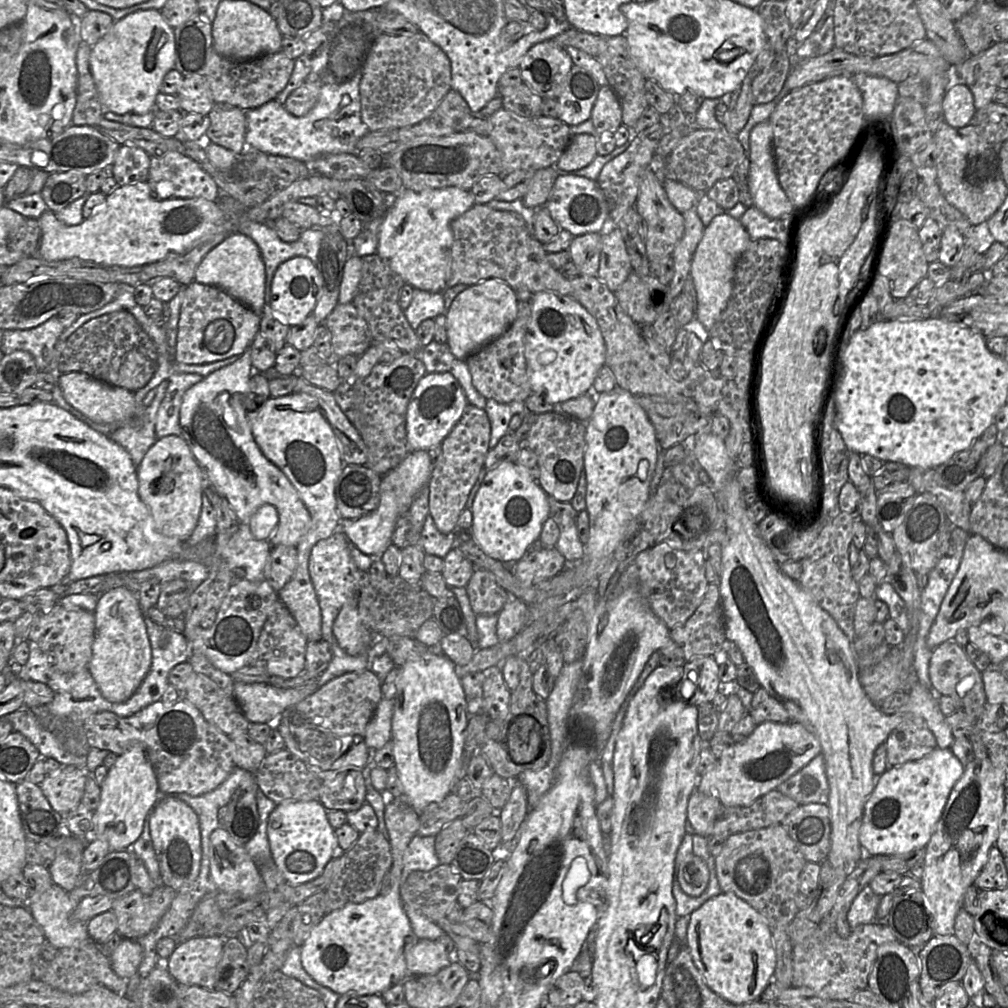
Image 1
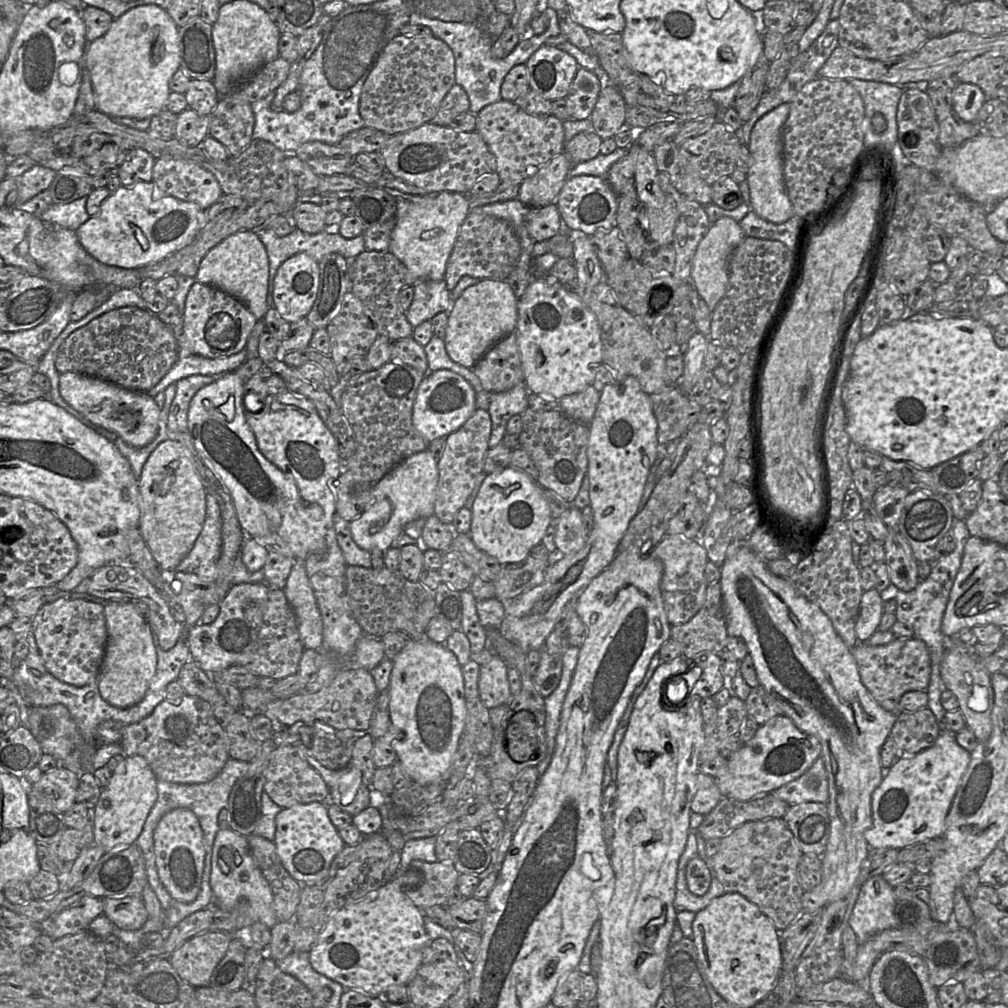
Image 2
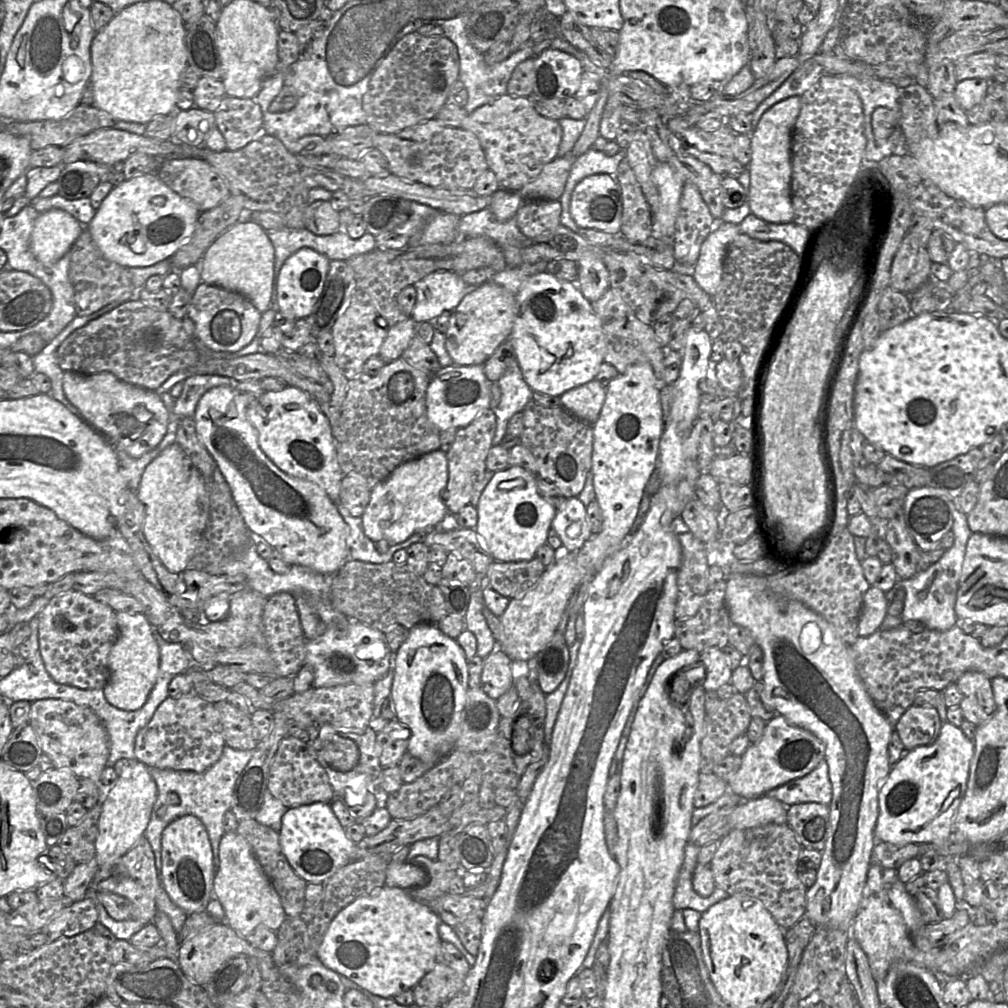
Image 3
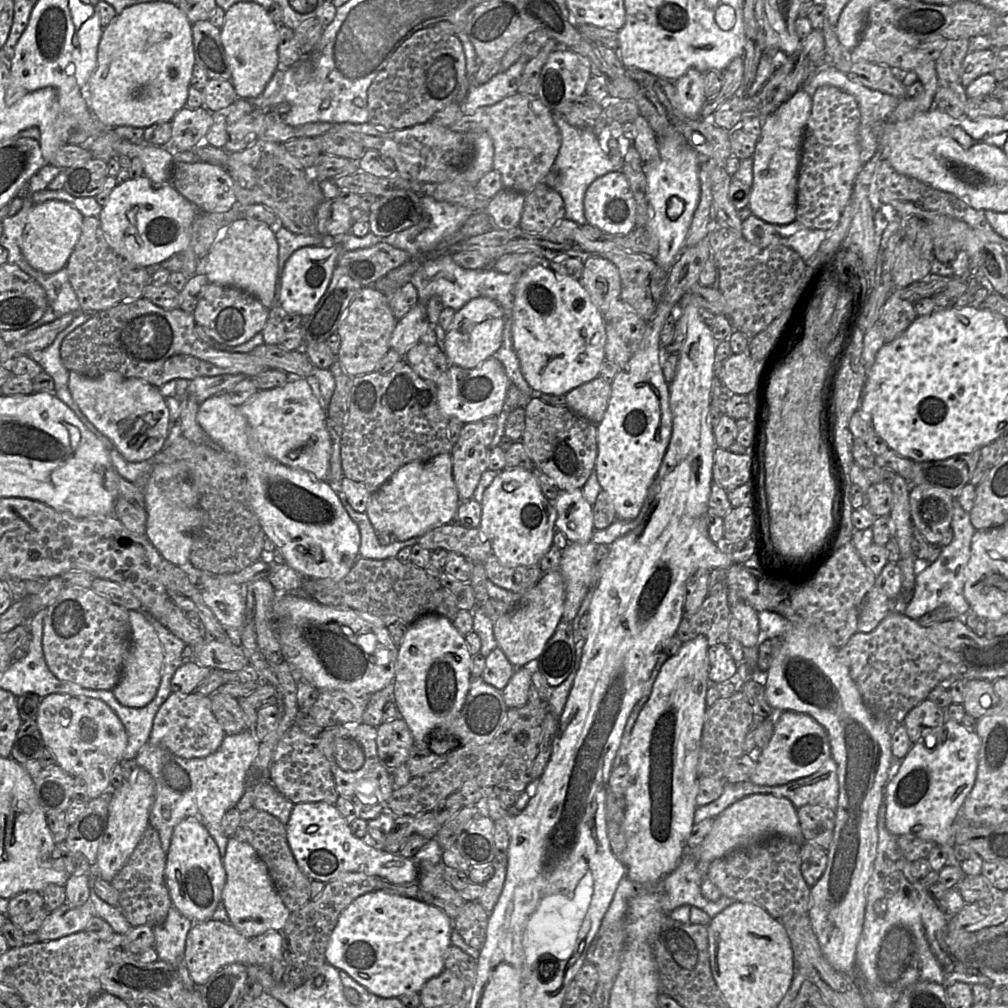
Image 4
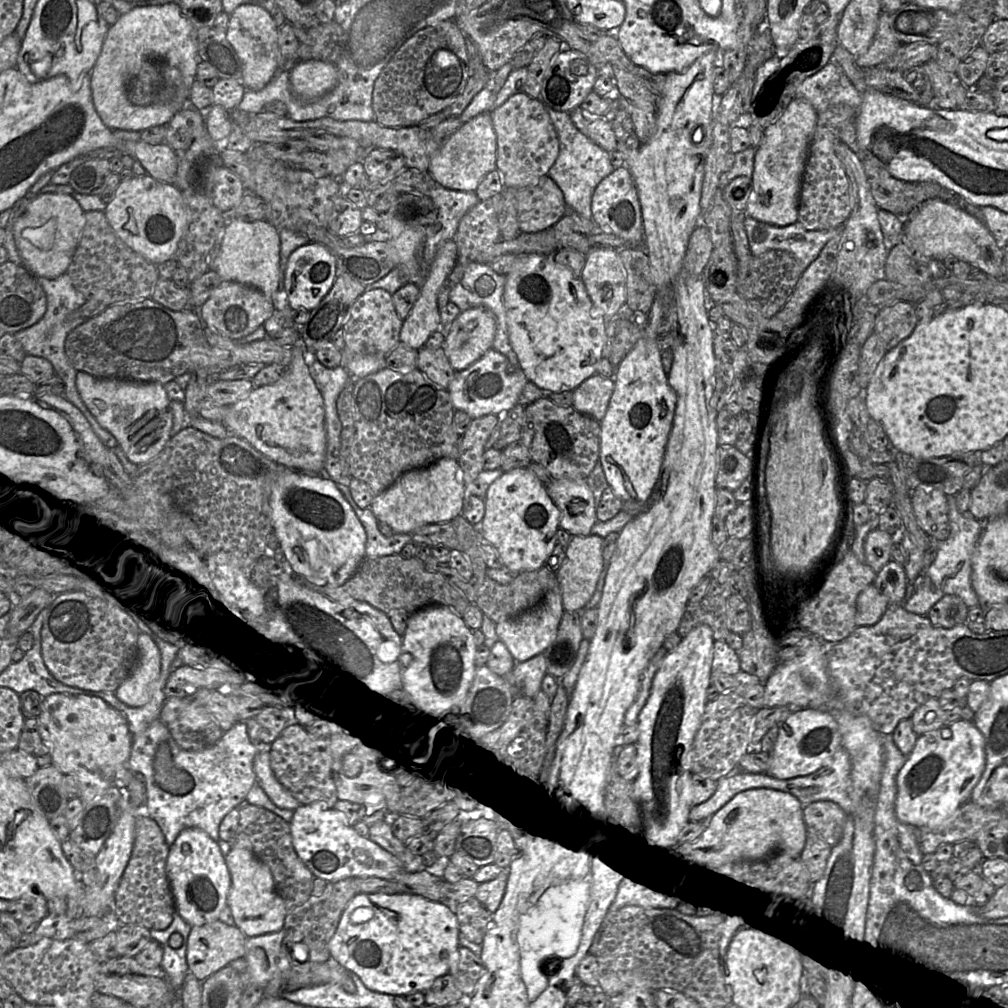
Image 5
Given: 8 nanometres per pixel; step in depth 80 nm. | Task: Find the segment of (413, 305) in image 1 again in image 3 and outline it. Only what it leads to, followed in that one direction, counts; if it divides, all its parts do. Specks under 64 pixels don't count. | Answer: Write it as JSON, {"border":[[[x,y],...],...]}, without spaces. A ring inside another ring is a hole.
{"border":[[[453,271],[433,272],[414,285],[416,303],[410,318],[416,323],[436,320],[444,311],[453,312],[462,299],[479,285],[466,284]]]}

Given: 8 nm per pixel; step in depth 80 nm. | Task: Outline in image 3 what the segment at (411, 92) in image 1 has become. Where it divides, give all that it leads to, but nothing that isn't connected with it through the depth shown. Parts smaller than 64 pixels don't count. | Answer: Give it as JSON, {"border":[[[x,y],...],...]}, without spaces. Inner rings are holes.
{"border":[[[417,31],[403,36],[371,77],[363,96],[367,125],[376,133],[394,134],[435,119],[459,79],[456,45],[445,36],[424,36]]]}

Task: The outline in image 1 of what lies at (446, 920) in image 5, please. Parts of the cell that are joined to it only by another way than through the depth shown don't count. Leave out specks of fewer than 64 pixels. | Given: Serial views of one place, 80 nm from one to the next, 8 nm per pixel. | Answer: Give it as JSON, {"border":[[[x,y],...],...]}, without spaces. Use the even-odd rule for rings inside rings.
{"border":[[[401,879],[392,881],[386,895],[377,895],[362,903],[351,903],[325,915],[301,946],[304,970],[320,985],[339,995],[355,992],[358,995],[381,994],[388,987],[407,979],[406,957],[419,938],[414,934],[404,910],[400,894]]]}

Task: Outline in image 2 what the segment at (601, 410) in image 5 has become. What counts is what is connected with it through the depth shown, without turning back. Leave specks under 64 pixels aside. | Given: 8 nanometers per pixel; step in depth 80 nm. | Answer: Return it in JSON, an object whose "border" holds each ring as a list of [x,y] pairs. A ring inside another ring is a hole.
{"border":[[[592,385],[583,391],[564,396],[558,400],[558,409],[569,418],[588,425],[596,412],[600,399]]]}

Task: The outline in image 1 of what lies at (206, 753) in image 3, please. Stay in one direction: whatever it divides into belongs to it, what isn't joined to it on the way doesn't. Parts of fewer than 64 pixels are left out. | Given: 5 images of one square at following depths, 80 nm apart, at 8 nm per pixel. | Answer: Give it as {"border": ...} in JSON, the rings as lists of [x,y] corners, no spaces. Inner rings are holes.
{"border":[[[180,699],[174,705],[157,701],[130,717],[119,717],[107,711],[94,713],[85,721],[84,730],[90,748],[114,752],[117,755],[123,754],[133,745],[142,745],[155,771],[159,791],[163,794],[203,795],[217,788],[235,767],[231,738],[208,722],[197,707],[185,699]]]}

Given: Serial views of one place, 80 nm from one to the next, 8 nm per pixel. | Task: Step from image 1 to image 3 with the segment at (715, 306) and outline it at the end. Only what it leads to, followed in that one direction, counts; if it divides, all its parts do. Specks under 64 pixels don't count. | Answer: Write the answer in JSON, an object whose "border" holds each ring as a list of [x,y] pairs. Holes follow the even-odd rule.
{"border":[[[719,221],[702,243],[693,278],[712,297],[722,281],[728,246],[739,233],[739,225]]]}

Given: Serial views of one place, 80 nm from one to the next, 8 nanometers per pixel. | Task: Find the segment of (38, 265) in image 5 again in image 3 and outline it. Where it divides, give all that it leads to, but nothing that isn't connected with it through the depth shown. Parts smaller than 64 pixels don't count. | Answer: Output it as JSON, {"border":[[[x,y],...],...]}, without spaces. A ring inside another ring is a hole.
{"border":[[[60,209],[40,213],[30,238],[34,257],[44,265],[57,262],[71,250],[84,227],[71,214]]]}

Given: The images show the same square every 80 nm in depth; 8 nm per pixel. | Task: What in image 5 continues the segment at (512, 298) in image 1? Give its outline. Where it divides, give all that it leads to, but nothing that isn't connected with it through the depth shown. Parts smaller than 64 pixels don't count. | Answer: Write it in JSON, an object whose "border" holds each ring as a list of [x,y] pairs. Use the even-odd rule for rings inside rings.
{"border":[[[484,307],[462,311],[452,324],[443,345],[456,372],[470,367],[493,348],[496,317]]]}

